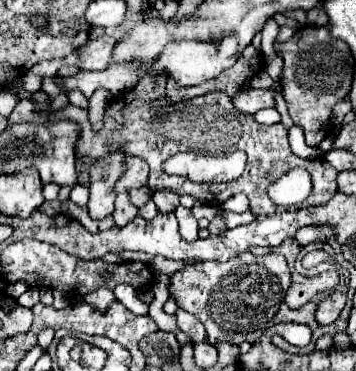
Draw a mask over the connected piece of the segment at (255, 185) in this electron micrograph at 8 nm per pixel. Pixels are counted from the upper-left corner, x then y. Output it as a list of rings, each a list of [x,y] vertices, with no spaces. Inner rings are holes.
[[[145,75],[139,79],[139,83],[135,85],[133,91],[115,95],[113,101],[105,109],[105,127],[99,133],[93,133],[87,109],[74,105],[67,105],[59,109],[49,117],[49,120],[53,123],[70,120],[79,125],[81,137],[77,141],[77,157],[97,159],[97,157],[103,157],[117,149],[125,149],[127,155],[137,155],[137,157],[145,159],[151,167],[151,175],[149,175],[151,191],[169,189],[179,195],[191,195],[203,203],[211,199],[213,205],[223,203],[225,199],[233,197],[235,193],[245,193],[249,197],[249,207],[255,215],[273,215],[277,211],[283,211],[283,207],[277,207],[267,197],[269,173],[281,175],[293,167],[303,167],[305,159],[293,155],[293,151],[289,149],[289,141],[287,141],[287,129],[281,123],[259,125],[251,115],[237,111],[225,93],[217,93],[217,91],[207,93],[197,99],[191,99],[191,101],[163,107],[159,111],[153,111],[149,107],[149,103],[163,97],[165,81],[161,81],[157,85],[151,85],[151,83],[153,81]],[[241,139],[243,139],[243,151],[247,153],[247,167],[243,171],[243,177],[234,180],[233,183],[225,183],[223,191],[211,191],[207,183],[193,183],[193,181],[187,181],[187,177],[165,175],[161,171],[163,161],[179,151],[195,151],[197,155],[201,155],[201,153],[233,153],[239,149]]]

